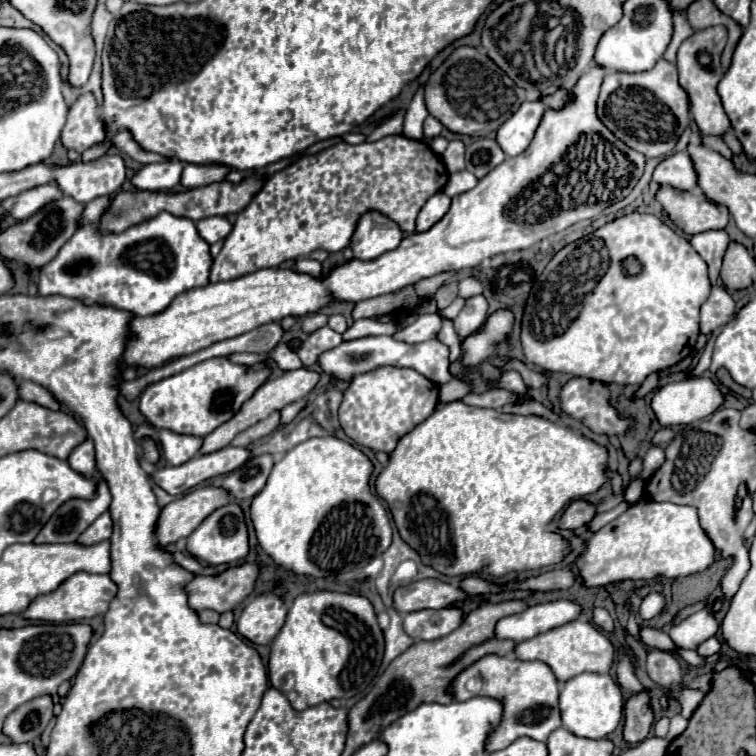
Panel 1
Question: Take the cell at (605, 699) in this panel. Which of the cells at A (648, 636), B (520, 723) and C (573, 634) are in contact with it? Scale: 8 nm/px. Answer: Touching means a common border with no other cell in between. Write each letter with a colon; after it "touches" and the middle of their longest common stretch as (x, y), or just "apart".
A: apart
B: touches (559, 706)
C: touches (582, 673)

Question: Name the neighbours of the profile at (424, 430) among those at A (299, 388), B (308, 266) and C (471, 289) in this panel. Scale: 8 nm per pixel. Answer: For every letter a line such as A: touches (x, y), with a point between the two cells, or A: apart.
A: apart
B: apart
C: apart

